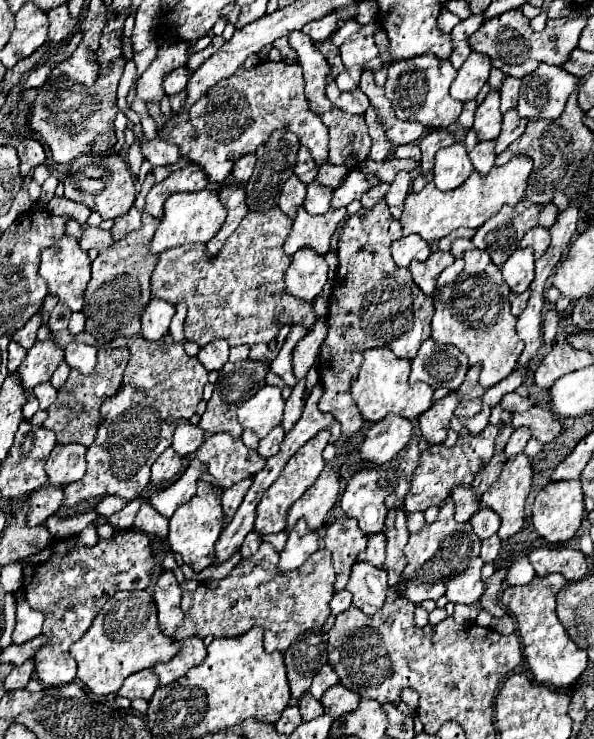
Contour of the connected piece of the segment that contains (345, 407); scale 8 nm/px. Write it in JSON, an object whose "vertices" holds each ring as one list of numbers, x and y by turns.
{"vertices":[[380,201,372,209,360,209,358,213,350,215,350,219,344,225,344,231,338,241,338,269,336,269,336,281,334,291,330,295,326,325,328,335,324,343,320,345,318,353,318,367,320,367,320,383,322,383,322,397,318,401,320,411,330,411,336,421,342,425,342,435,350,437,354,435,362,425,364,419,360,419,360,411,348,391,350,381,356,379,356,373,360,371,360,355,364,349,372,347,388,347,394,341,394,355,400,359,414,359,416,351,420,349,420,343,430,337,430,321,434,315,434,305,430,297,426,297,416,283,412,281,412,275,408,269,396,267,396,263,390,257,390,243,402,237,402,227,396,219,392,219,388,205]]}

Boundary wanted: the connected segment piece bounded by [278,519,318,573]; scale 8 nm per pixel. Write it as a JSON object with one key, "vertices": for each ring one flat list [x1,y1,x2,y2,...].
{"vertices":[[300,519,288,535,286,547,278,559,278,571,288,573,300,567,314,551,318,551,318,533,310,531,306,521]]}

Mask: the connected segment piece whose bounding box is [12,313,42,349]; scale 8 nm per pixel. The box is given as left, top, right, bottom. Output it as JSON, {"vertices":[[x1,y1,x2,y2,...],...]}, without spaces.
{"vertices":[[38,313,32,315,32,317,28,319,28,323,12,335,12,341,16,341,18,345,22,345,24,349,30,349,30,347,36,343,36,331,38,331,38,327,40,327,40,321,42,321,42,317,40,317]]}

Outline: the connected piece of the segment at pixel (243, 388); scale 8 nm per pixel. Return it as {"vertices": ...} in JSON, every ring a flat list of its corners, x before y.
{"vertices":[[244,359,244,361,228,361,222,371,218,381,214,383,214,393,212,399,208,401,208,407,204,411,202,417,202,425,208,433,216,433,216,431,224,431,230,433,234,437,234,409,236,405,244,403,246,399,250,399,252,395,256,395,258,389,262,389,266,385,266,373,270,371,270,363,266,361,254,361,254,359]]}

